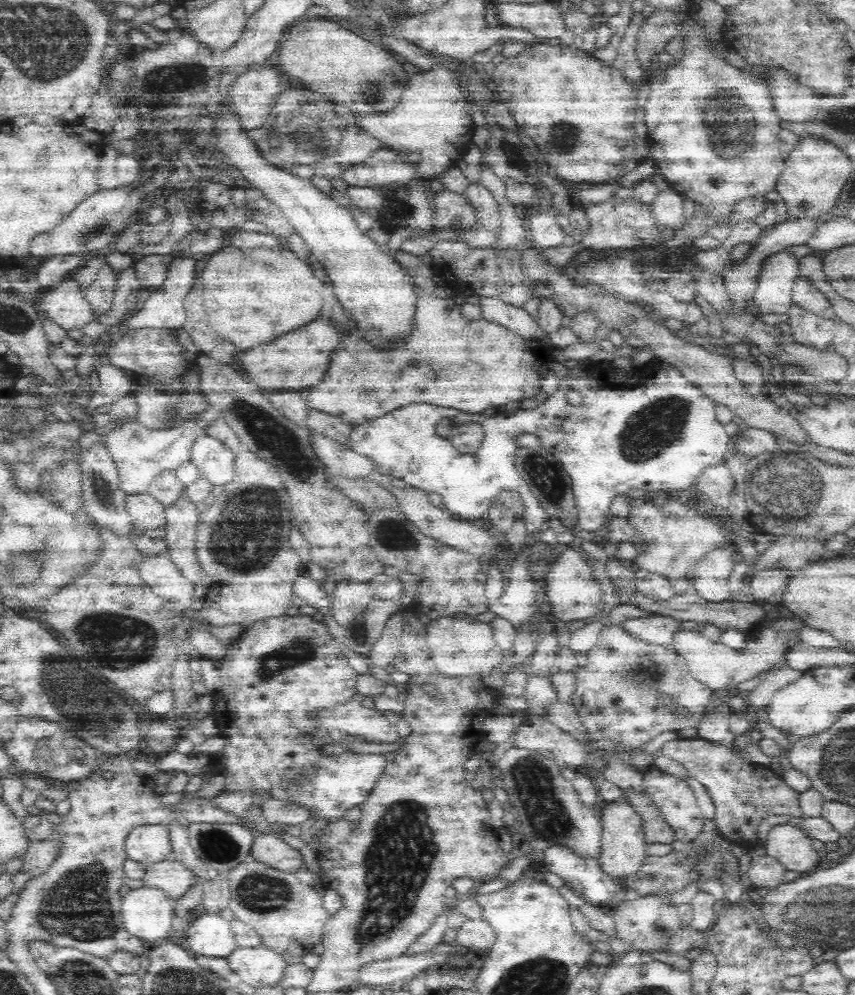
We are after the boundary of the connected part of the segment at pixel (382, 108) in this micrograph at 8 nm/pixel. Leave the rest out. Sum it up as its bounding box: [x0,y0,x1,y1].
[278,20,409,114]

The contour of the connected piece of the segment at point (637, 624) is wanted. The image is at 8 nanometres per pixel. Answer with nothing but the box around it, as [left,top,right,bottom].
[623,615,682,646]

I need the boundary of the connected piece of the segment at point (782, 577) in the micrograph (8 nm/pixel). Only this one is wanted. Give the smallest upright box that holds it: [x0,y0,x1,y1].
[752,565,791,601]

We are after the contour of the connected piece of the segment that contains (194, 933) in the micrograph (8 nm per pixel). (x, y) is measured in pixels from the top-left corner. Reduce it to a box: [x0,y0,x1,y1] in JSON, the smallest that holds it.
[184,913,236,958]

